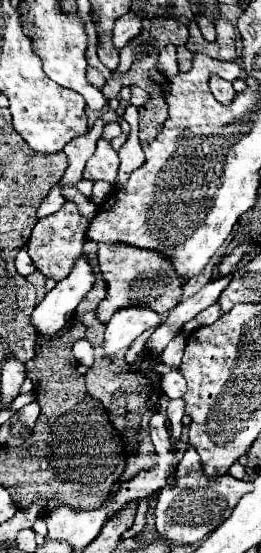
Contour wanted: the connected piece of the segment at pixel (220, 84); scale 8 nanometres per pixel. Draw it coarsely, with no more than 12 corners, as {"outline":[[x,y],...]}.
{"outline":[[210,79],[210,91],[224,105],[232,101],[236,91],[232,83]]}

